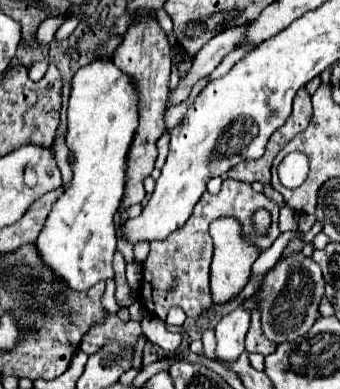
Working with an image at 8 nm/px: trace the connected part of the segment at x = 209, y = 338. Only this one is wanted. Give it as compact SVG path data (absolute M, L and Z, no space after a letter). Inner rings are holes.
M207 330L201 340L203 340L205 356L207 356L209 360L215 360L215 362L217 362L217 354L215 354L215 332L213 332L213 330Z

